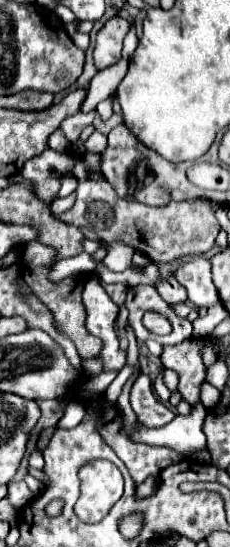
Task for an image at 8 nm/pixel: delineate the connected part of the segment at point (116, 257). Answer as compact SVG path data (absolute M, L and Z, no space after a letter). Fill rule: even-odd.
M112 243L110 249L108 249L108 255L104 257L104 265L106 265L110 271L130 269L130 267L132 267L132 255L134 255L134 251L128 249L126 245L122 245L122 243Z

